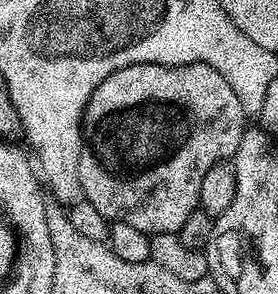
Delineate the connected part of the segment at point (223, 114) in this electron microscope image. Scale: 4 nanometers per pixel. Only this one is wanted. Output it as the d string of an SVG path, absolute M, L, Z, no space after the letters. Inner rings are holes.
M201 62L185 66L130 64L126 68L118 68L118 72L106 76L106 80L102 80L102 84L98 84L98 88L94 88L84 109L82 127L84 147L82 156L78 160L78 176L82 180L84 201L94 204L94 208L98 208L98 212L102 212L102 216L107 218L109 223L130 224L130 228L138 228L143 234L149 236L175 234L182 228L182 223L188 219L190 212L198 209L202 180L206 177L206 172L210 172L210 168L214 168L214 164L235 159L236 149L246 129L244 122L246 122L246 116L242 112L242 104L238 104L238 96L234 96L234 88L230 88L230 84L226 84L226 80L222 80L222 76L218 76L218 72L214 72L214 68L210 68L206 64Z

